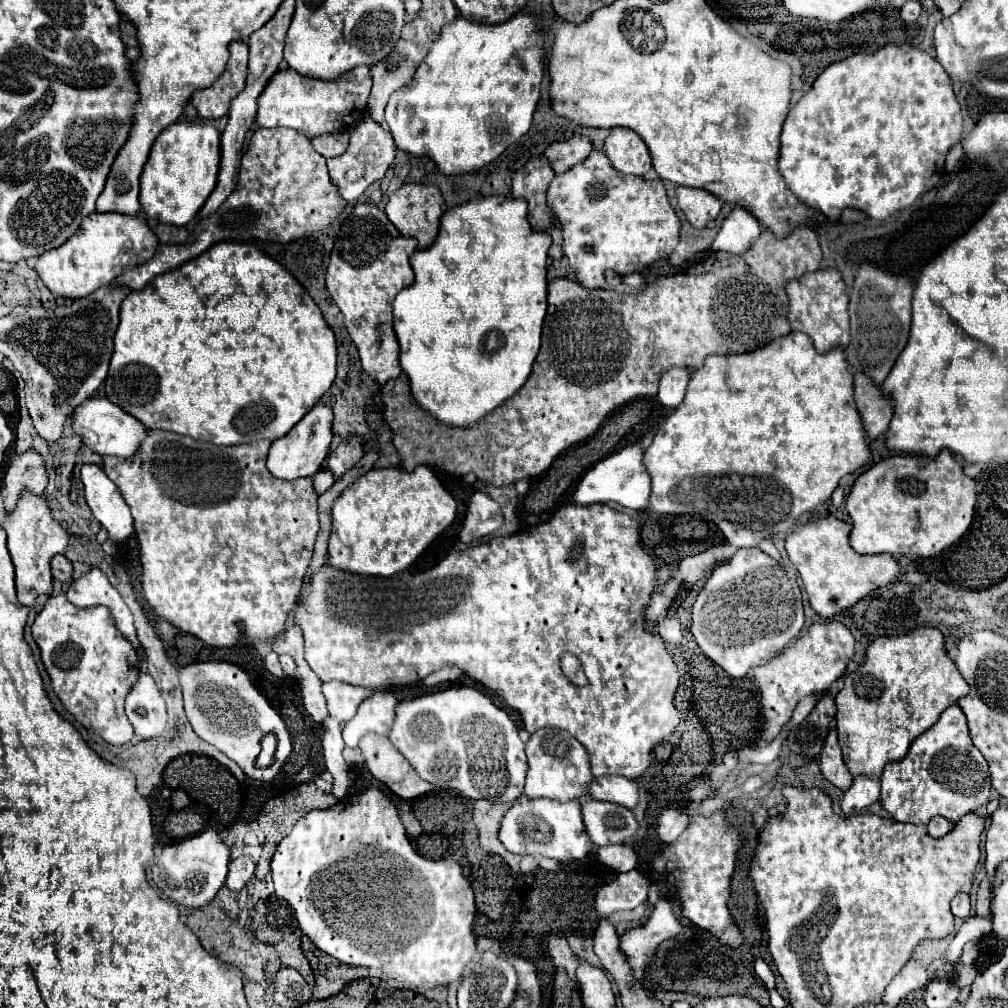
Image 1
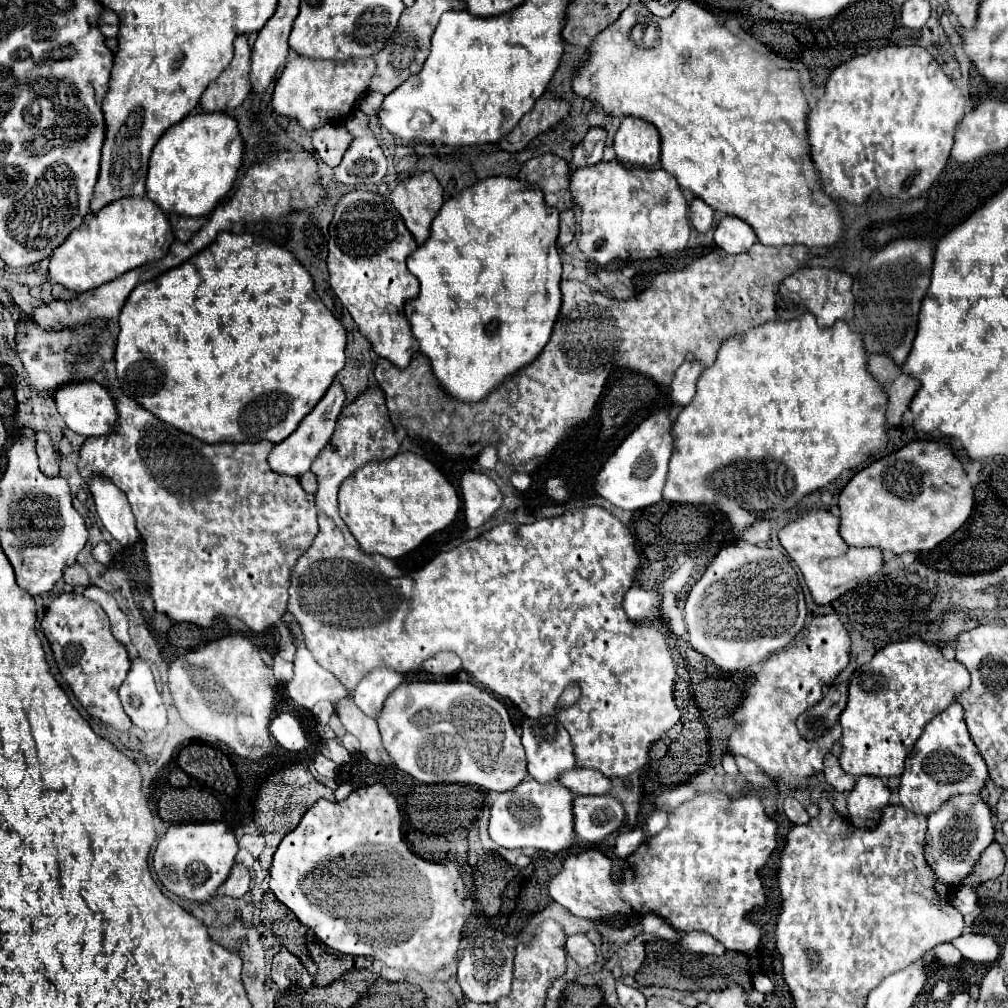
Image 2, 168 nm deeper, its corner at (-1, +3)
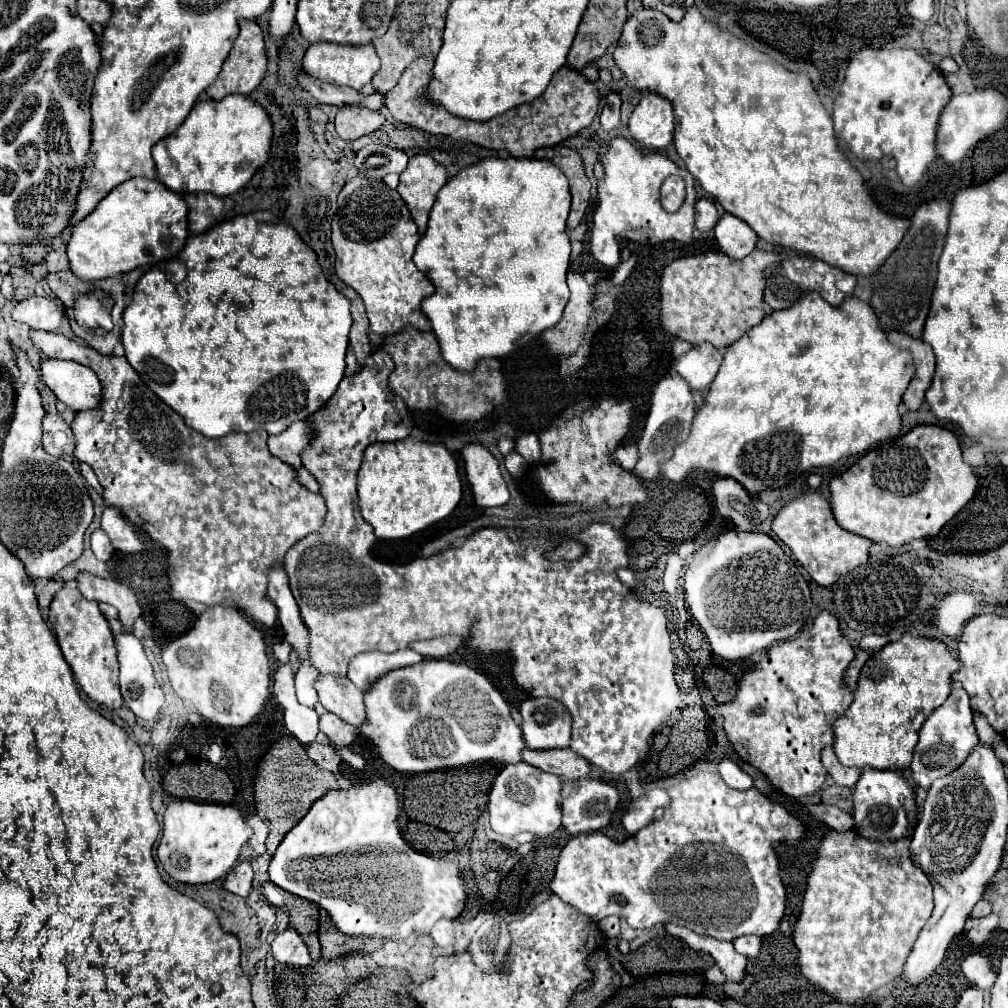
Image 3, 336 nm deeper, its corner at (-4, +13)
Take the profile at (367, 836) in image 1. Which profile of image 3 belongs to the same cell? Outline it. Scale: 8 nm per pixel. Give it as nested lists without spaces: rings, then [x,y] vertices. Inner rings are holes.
[[[382,779],[354,785],[346,791],[330,791],[318,799],[306,817],[286,833],[270,859],[270,881],[298,897],[324,907],[338,931],[344,935],[392,937],[406,939],[410,933],[428,935],[432,925],[442,917],[458,917],[464,909],[466,893],[452,861],[434,859],[408,847],[398,831],[398,797]]]

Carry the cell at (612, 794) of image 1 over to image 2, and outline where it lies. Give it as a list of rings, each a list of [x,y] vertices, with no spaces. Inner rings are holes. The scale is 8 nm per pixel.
[[[583,767],[563,775],[561,783],[575,795],[605,795],[613,789],[609,777],[605,777],[595,769],[583,769]]]

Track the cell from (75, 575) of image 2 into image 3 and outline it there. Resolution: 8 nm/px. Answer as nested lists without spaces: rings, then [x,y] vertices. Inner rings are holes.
[[[90,573],[78,575],[78,589],[86,599],[92,601],[104,601],[118,609],[120,623],[126,633],[134,631],[134,621],[140,617],[140,605],[134,595],[134,591],[122,583],[116,583],[112,579],[102,579]]]

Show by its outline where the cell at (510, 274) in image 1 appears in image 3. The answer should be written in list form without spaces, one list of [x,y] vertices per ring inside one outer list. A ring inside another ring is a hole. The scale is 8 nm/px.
[[[488,157],[476,165],[470,165],[466,169],[462,169],[458,175],[454,175],[440,191],[436,197],[436,203],[430,211],[430,219],[428,219],[428,229],[426,235],[420,239],[420,243],[416,245],[416,253],[414,253],[414,263],[416,267],[430,277],[430,281],[434,283],[436,291],[434,295],[426,297],[422,301],[422,311],[426,313],[426,317],[432,323],[432,329],[438,337],[440,343],[440,351],[442,357],[460,371],[472,371],[478,363],[480,357],[502,357],[508,355],[516,343],[524,343],[528,341],[528,333],[542,333],[544,329],[550,329],[552,325],[556,325],[564,313],[564,307],[568,303],[570,291],[566,285],[566,271],[570,265],[570,239],[566,235],[566,219],[570,213],[570,187],[568,187],[568,179],[566,175],[552,163],[546,159],[498,159],[498,157]]]

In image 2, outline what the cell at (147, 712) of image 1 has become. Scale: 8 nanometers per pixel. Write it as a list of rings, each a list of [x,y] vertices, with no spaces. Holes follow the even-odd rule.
[[[133,659],[129,675],[119,687],[119,697],[123,709],[125,711],[129,709],[127,711],[129,719],[139,729],[151,731],[151,729],[163,729],[167,725],[165,703],[161,699],[161,693],[157,691],[153,673],[145,661]]]

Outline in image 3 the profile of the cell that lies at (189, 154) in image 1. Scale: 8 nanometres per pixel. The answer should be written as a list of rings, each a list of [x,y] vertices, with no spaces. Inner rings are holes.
[[[230,95],[220,101],[202,101],[196,103],[194,109],[188,113],[184,123],[178,127],[178,131],[162,141],[158,141],[152,149],[158,179],[172,191],[184,193],[184,191],[208,191],[218,197],[226,197],[242,189],[252,175],[268,161],[272,147],[272,121],[268,113],[262,109],[262,105],[256,105],[250,97],[244,95]]]

